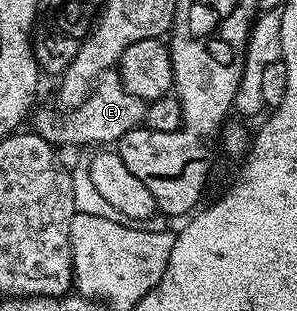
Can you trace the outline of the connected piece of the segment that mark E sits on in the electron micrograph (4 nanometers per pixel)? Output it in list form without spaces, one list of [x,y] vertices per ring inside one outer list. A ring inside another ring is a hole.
[[[113,68],[96,79],[92,90],[88,93],[88,99],[71,112],[55,114],[52,110],[37,109],[34,114],[34,119],[36,118],[34,130],[56,148],[116,144],[122,136],[126,136],[126,132],[145,125],[145,107],[146,103],[141,98],[126,92],[120,79],[119,69]]]

